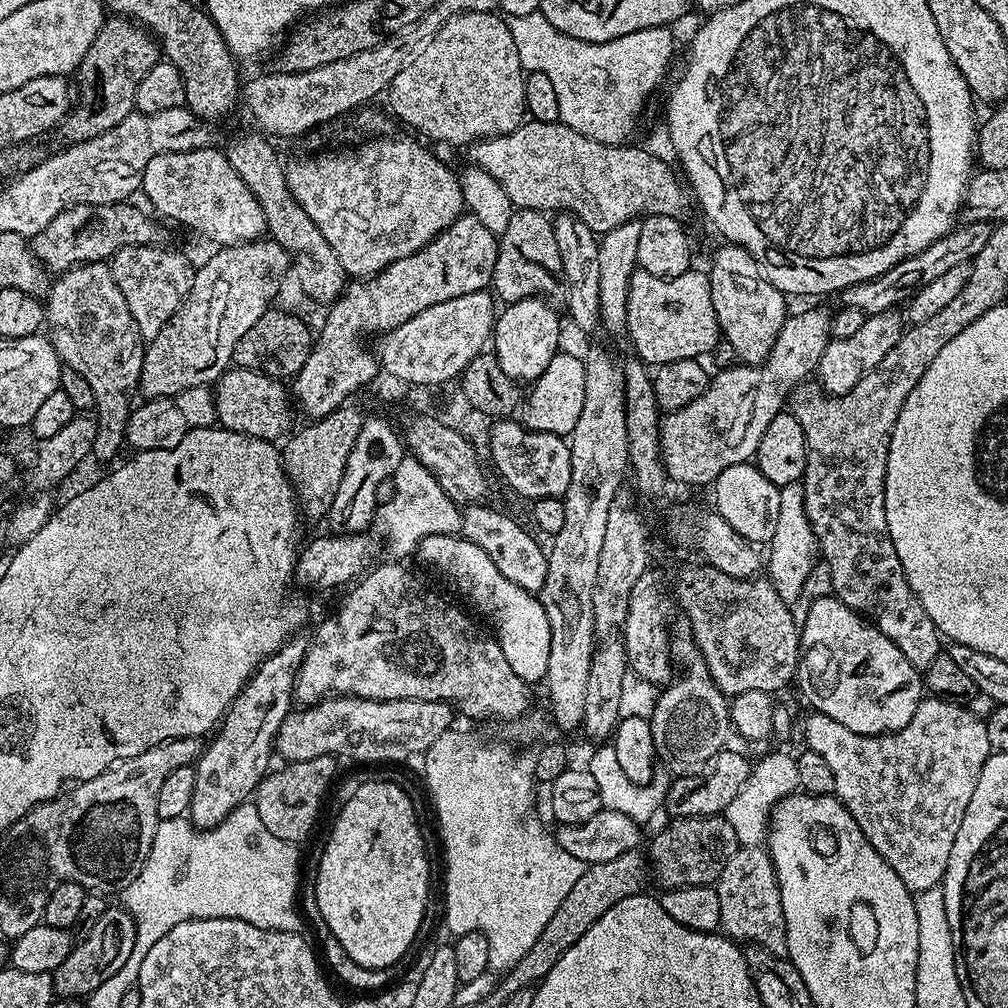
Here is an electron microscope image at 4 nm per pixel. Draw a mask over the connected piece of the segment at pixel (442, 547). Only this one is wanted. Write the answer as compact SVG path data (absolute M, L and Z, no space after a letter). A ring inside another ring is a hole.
M430 534L422 538L418 556L434 571L452 580L453 586L472 603L471 611L477 617L488 616L492 623L491 635L495 636L498 646L502 646L502 654L506 654L506 662L510 662L518 678L532 686L535 680L543 681L547 677L550 666L550 622L546 618L546 610L533 593L522 590L522 586L516 586L510 582L510 578L504 577L498 571L498 566L486 558L486 550L482 550L482 546L474 546L474 542L456 534Z

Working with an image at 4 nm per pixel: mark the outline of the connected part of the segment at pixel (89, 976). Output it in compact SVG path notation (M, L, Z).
M122 906L105 907L102 918L94 922L94 930L90 930L73 947L70 958L66 958L66 962L51 973L55 995L60 998L86 998L98 990L110 974L118 974L118 970L122 970L122 962L126 962L126 958L130 958L130 950L134 950L135 937L136 923L130 913Z

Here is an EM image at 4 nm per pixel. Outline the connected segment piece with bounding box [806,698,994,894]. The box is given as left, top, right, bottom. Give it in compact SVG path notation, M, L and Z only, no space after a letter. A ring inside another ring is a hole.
M943 698L921 699L914 718L897 732L883 732L881 736L854 734L854 730L834 722L826 714L813 711L808 720L807 751L822 754L822 759L834 774L834 795L843 802L846 810L858 822L862 834L886 858L890 870L902 878L912 893L925 892L937 887L946 874L946 862L950 862L950 850L954 838L958 838L958 826L962 826L962 814L970 806L974 786L994 749L990 742L987 723L974 715L968 706Z

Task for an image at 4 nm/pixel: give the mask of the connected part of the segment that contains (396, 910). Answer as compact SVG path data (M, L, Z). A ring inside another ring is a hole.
M368 780L360 784L348 796L348 801L340 808L332 829L328 832L328 841L324 844L324 853L320 856L320 869L316 872L316 908L320 911L319 919L342 942L342 950L358 962L358 966L367 968L392 968L408 952L408 947L416 940L420 932L420 923L424 920L424 907L428 904L428 852L424 849L424 836L420 833L420 824L416 821L416 808L408 797L408 792L392 780Z

